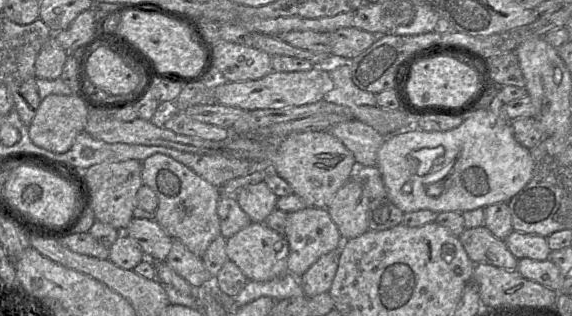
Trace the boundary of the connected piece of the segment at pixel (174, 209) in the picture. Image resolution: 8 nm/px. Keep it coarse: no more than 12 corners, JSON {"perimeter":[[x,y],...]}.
{"perimeter":[[160,153],[141,178],[154,220],[202,259],[221,235],[220,189]]}

